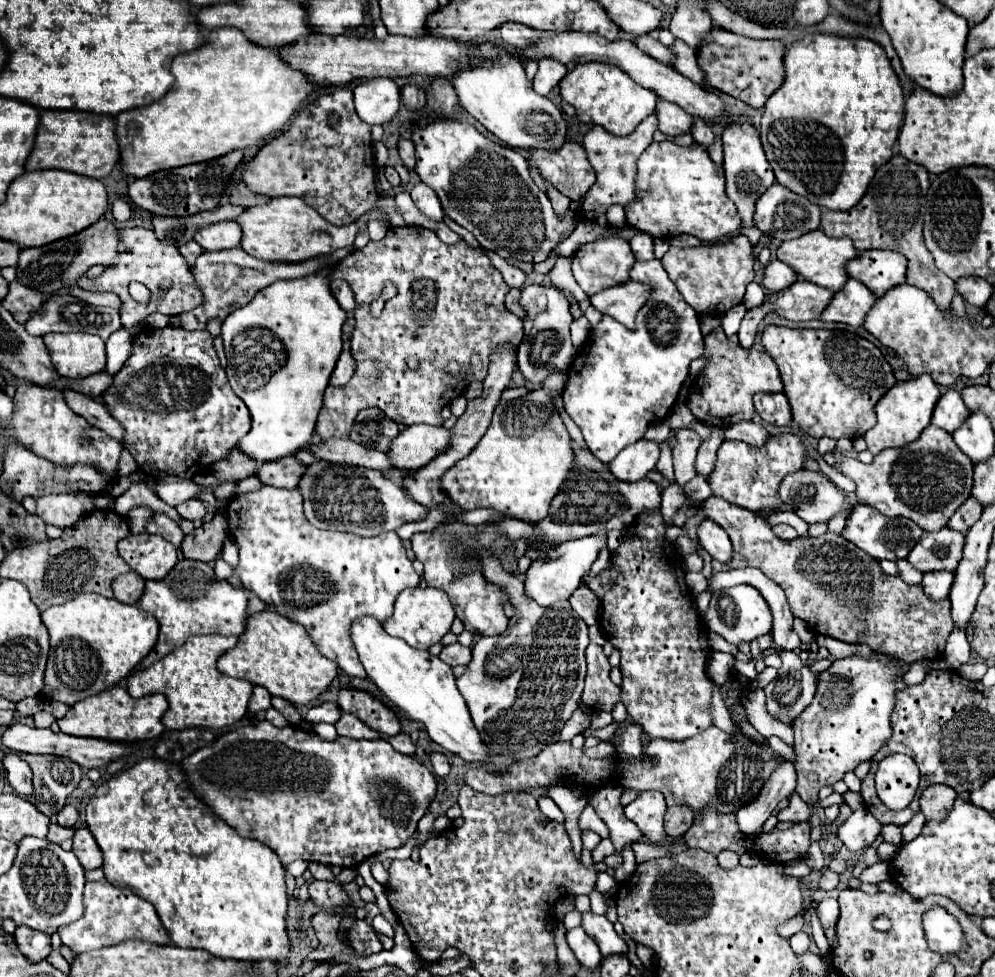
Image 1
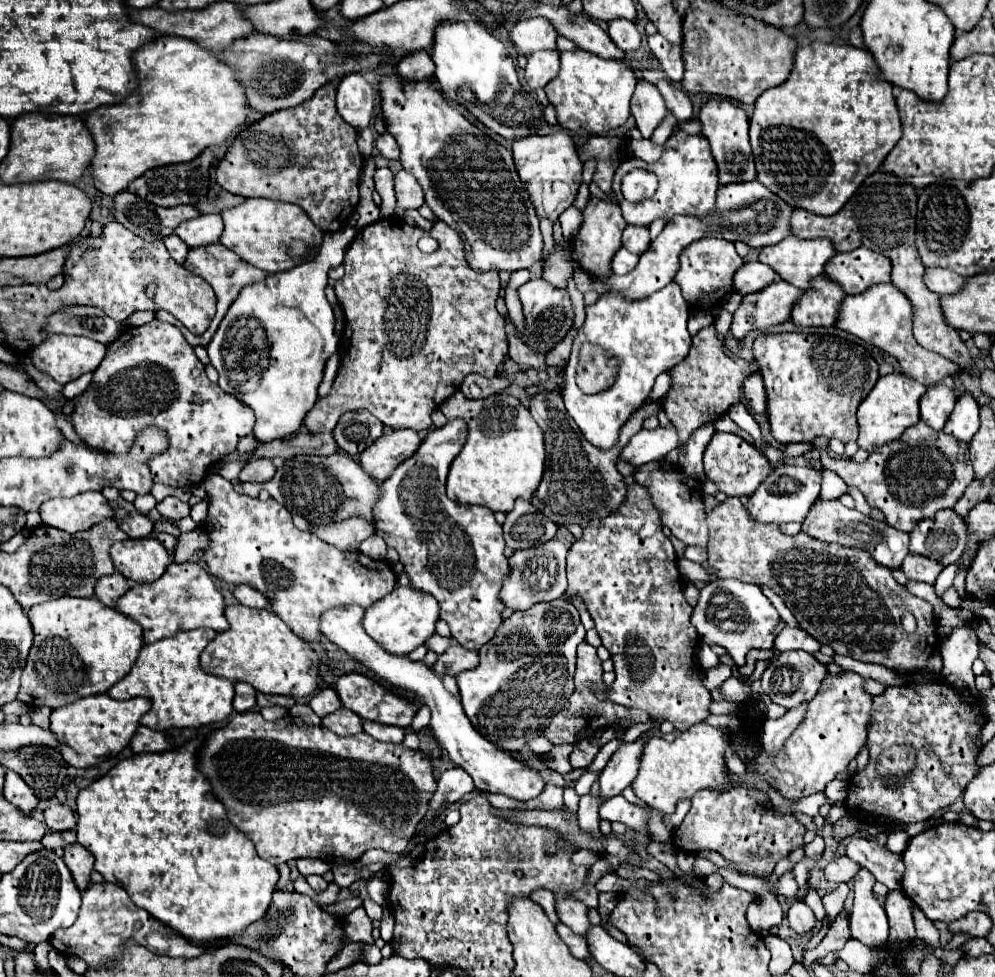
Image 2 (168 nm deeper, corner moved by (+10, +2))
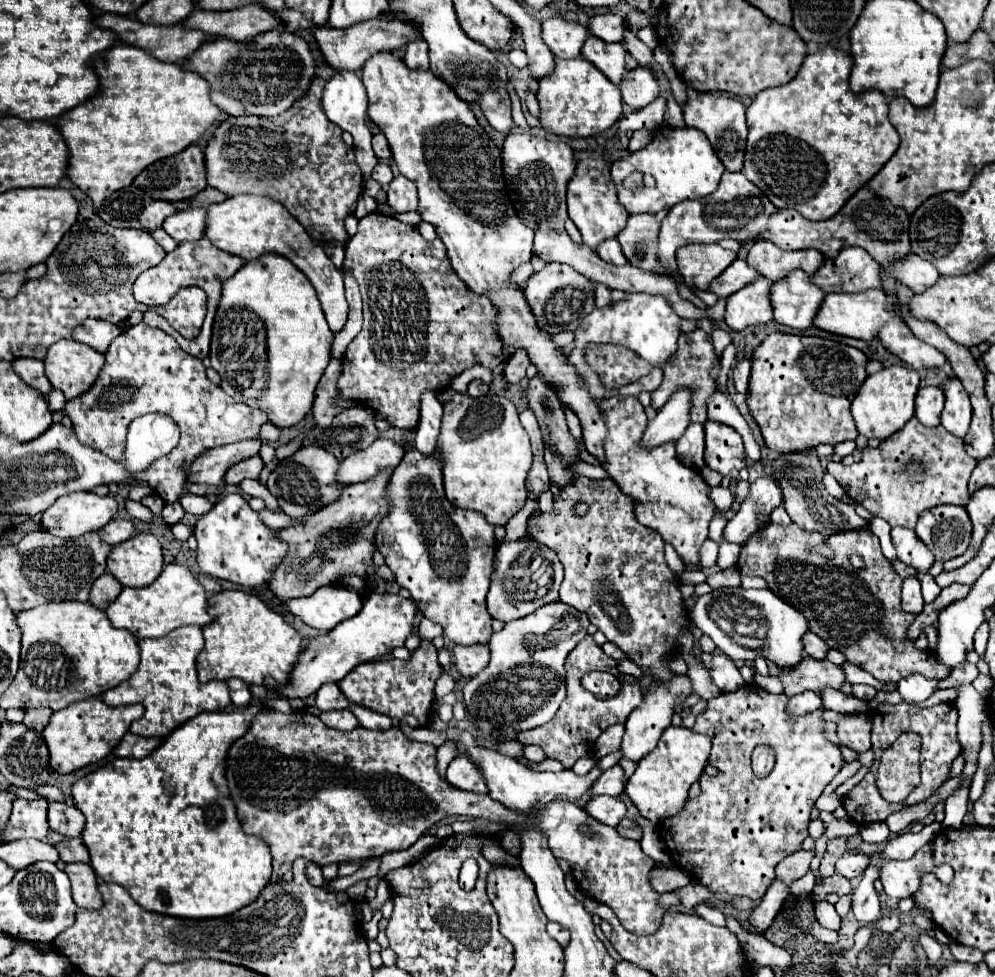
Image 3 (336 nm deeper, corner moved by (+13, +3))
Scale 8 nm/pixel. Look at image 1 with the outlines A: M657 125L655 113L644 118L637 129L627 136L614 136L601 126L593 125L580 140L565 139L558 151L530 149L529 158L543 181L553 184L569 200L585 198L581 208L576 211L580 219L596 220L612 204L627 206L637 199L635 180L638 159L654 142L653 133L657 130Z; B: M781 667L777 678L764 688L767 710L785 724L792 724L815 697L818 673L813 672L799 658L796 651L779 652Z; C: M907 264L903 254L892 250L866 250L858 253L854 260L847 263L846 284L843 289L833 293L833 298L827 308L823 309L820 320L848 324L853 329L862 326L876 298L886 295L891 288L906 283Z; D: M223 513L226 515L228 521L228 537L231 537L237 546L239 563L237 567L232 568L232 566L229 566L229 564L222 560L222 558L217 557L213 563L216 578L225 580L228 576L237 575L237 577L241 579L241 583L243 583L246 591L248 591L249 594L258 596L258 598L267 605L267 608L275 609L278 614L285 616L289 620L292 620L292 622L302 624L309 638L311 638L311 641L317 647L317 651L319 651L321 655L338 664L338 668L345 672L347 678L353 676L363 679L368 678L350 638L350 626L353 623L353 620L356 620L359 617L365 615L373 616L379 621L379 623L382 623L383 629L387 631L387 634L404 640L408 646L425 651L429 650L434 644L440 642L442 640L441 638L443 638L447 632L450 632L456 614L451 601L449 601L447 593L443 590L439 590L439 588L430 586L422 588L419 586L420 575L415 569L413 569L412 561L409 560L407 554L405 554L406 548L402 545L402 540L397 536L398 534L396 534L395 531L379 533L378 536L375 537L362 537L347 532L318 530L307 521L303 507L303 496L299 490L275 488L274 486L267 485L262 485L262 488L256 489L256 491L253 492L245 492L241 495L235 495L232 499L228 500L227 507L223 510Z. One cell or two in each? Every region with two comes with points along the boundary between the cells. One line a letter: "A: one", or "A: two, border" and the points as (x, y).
A: two, border (580, 139), (588, 163), (595, 174), (595, 181), (584, 196)
B: one
C: two, border (848, 277), (858, 279), (876, 297)
D: two, border (418, 586), (406, 587), (396, 597), (392, 614), (382, 623)

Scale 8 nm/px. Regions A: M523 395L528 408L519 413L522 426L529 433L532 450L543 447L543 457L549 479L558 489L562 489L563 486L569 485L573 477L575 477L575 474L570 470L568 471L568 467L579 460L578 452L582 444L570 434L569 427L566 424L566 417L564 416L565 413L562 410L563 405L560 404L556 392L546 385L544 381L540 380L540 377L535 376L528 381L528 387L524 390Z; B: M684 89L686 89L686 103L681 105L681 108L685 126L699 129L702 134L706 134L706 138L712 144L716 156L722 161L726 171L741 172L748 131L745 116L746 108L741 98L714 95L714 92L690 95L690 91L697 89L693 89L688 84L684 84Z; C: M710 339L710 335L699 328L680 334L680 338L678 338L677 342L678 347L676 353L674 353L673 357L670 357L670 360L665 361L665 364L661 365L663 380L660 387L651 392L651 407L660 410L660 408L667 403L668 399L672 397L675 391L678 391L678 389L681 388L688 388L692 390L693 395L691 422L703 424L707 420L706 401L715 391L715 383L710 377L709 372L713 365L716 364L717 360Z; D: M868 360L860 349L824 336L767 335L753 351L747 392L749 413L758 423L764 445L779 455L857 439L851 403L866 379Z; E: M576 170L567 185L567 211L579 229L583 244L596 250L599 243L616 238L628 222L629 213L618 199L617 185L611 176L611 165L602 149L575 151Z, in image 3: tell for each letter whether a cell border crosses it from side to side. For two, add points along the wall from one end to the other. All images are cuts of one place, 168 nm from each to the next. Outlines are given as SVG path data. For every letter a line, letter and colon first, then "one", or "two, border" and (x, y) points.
A: two, border (529, 407), (536, 419), (543, 446)
B: one
C: one
D: one
E: one

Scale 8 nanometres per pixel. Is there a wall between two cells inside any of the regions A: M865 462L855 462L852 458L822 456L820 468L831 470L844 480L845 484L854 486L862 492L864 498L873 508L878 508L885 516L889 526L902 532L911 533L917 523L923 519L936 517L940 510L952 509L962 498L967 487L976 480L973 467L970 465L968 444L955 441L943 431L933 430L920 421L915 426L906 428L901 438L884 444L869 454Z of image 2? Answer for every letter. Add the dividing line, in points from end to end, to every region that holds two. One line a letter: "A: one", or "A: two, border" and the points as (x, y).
A: one

